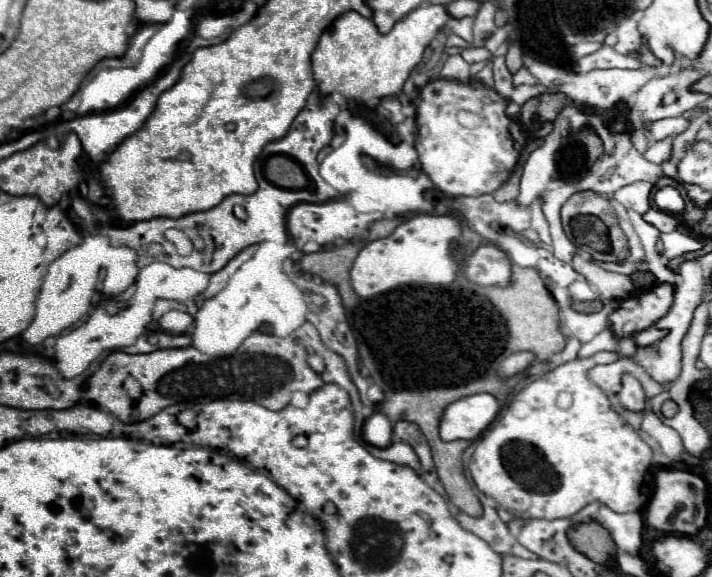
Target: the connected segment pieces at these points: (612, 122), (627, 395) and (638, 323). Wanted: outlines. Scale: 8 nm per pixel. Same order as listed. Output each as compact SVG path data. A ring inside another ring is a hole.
M617 104L613 106L609 112L607 112L607 128L611 132L629 132L629 120L627 120L627 114L629 114L629 106L627 104Z
M631 374L623 376L623 388L619 392L619 400L631 412L641 412L645 408L645 392L635 376Z
M657 284L639 296L633 294L625 298L617 310L609 316L609 328L617 338L633 336L649 326L653 326L661 316L669 312L673 304L673 286Z

